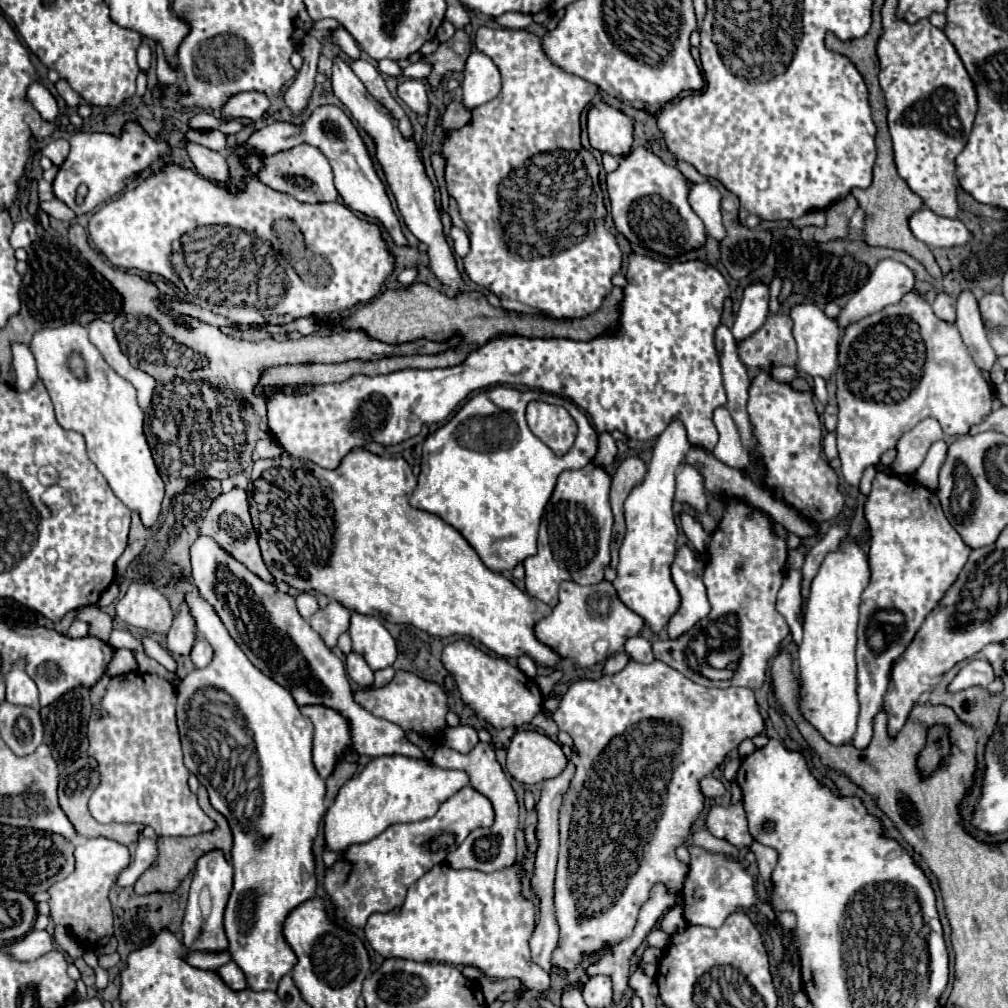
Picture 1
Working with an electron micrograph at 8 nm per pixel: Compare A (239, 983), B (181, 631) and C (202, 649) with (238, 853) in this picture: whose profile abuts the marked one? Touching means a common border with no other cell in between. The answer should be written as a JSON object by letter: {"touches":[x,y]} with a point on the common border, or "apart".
{"A":{"touches":[241,971]},"B":{"touches":[191,617]},"C":{"touches":[212,651]}}

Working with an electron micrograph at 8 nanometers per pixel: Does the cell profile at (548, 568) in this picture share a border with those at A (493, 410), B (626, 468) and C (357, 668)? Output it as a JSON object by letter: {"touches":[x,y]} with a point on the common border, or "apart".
{"A":{"touches":[546,506]},"B":{"touches":[613,520]},"C":"apart"}

